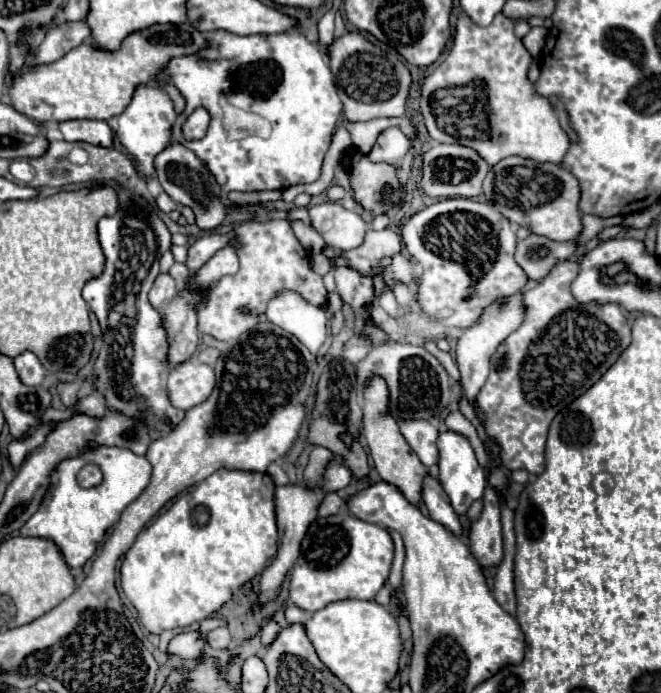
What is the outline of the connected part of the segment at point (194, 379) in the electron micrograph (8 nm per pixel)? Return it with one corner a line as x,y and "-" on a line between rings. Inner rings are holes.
186,360
168,374
170,402
180,410
190,410
204,402
214,388
214,370
208,364

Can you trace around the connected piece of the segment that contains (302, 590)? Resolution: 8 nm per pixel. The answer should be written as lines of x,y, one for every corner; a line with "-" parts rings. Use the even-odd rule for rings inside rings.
340,512
340,514
330,516
330,518
316,518
310,524
310,528
308,528
304,540
302,540
300,558
298,558
298,562
292,570
290,600
306,612
316,612
330,602
346,600
346,598
374,600
376,592
388,580
390,566
392,566
392,556
394,556
394,544
392,544
392,538
390,538
386,528
382,528
378,524
364,522
364,520
360,520
360,518
356,518
348,512

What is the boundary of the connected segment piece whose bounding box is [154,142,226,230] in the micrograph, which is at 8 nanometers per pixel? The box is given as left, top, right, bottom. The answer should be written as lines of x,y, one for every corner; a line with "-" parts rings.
170,142
156,158
154,158
154,168
156,176
164,188
164,192
178,204
190,206
196,214
196,226
200,230
214,230
216,226
222,224
226,208
220,202
220,186
216,184
214,176
208,172
204,162
196,158
188,148
184,148
178,142

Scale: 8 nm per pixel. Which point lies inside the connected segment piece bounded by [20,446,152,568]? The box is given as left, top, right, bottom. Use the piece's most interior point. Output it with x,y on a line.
79,518

